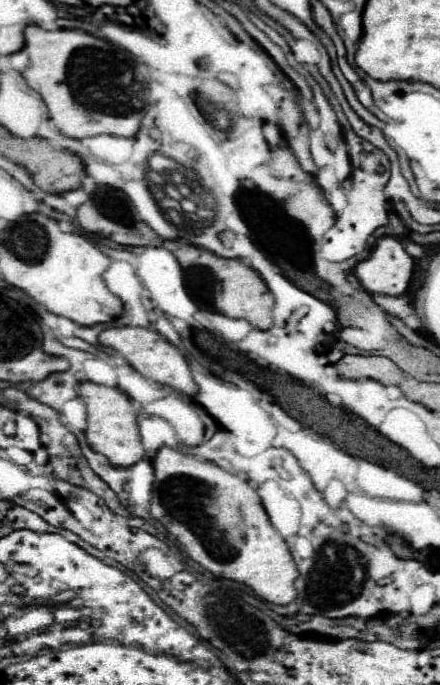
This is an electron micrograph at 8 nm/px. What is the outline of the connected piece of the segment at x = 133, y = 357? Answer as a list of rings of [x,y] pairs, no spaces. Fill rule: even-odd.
[[[108,327],[98,335],[98,341],[104,347],[116,349],[140,375],[144,375],[160,385],[172,387],[184,395],[198,393],[198,385],[190,373],[190,367],[188,367],[184,355],[172,343],[168,343],[158,331],[142,329],[142,327]]]

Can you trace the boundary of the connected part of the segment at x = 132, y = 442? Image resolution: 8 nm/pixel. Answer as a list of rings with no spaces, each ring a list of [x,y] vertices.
[[[84,381],[78,391],[80,399],[88,407],[88,427],[86,427],[86,441],[96,451],[102,453],[110,465],[114,467],[130,467],[138,463],[146,453],[140,441],[138,423],[136,423],[136,409],[132,407],[132,401],[116,387],[96,385],[92,381]]]

